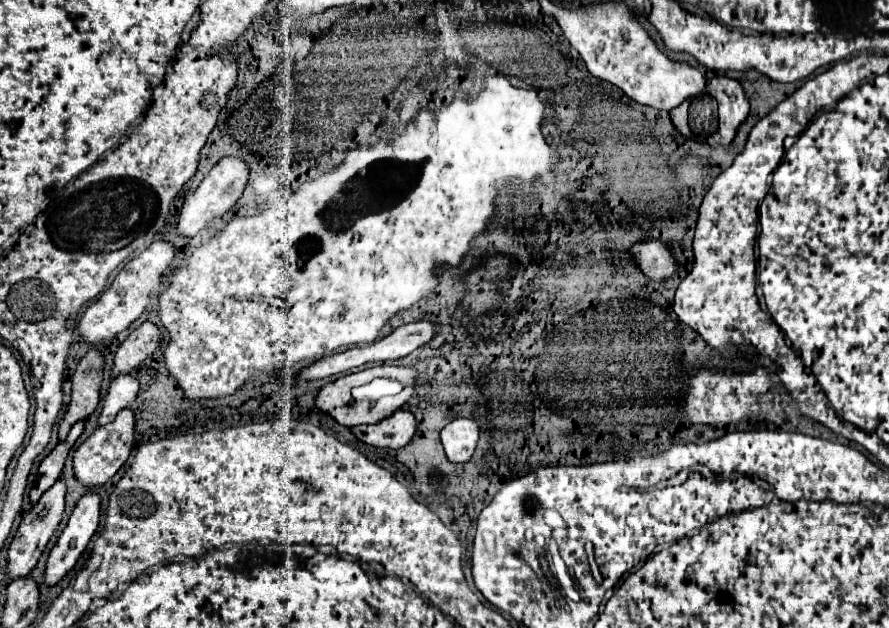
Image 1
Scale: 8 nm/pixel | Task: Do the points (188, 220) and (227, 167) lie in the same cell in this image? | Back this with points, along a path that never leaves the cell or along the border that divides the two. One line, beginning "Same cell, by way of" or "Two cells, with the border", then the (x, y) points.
Same cell, by way of (213, 195)

